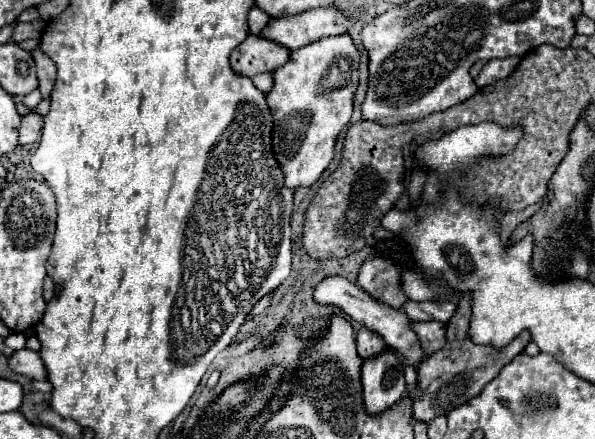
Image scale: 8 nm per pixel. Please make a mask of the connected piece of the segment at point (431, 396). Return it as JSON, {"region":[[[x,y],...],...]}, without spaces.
{"region":[[[466,292],[458,302],[456,316],[446,324],[446,346],[428,356],[418,372],[418,386],[416,390],[410,390],[410,396],[414,400],[414,420],[430,422],[432,418],[440,414],[448,414],[452,408],[462,406],[464,400],[472,400],[482,392],[482,388],[520,352],[524,352],[526,344],[532,340],[530,332],[522,332],[518,338],[514,338],[508,346],[496,348],[492,344],[482,346],[474,344],[468,334],[468,324],[472,318],[472,296]]]}

